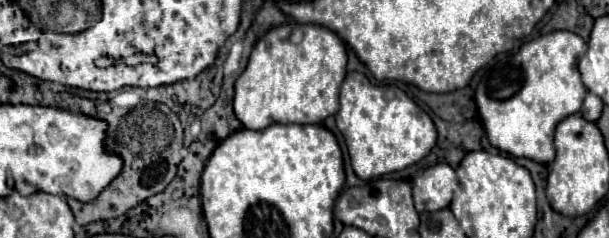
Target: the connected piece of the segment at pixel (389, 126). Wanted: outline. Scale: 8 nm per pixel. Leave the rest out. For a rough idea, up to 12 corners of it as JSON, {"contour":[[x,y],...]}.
{"contour":[[362,72],[340,86],[336,126],[354,172],[380,178],[436,144],[432,118]]}

